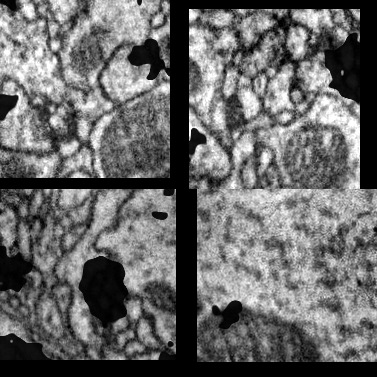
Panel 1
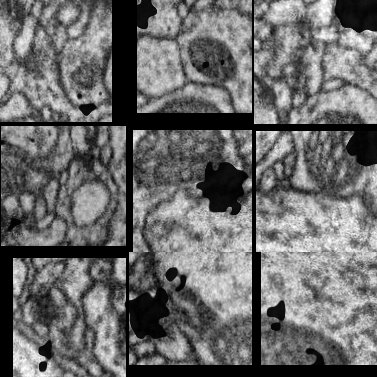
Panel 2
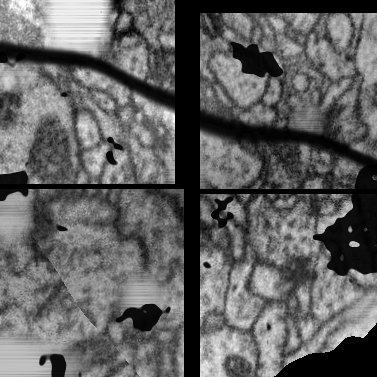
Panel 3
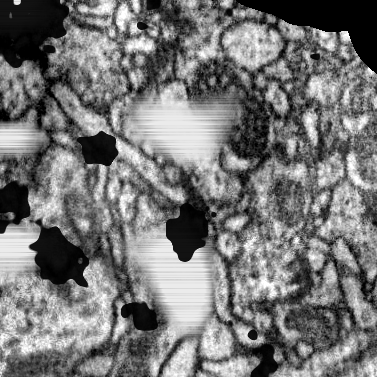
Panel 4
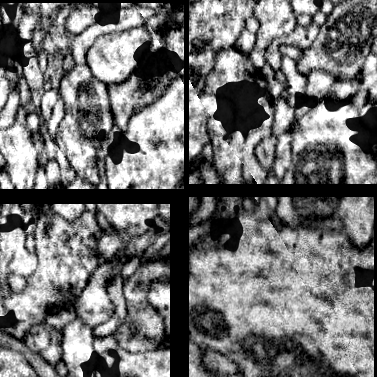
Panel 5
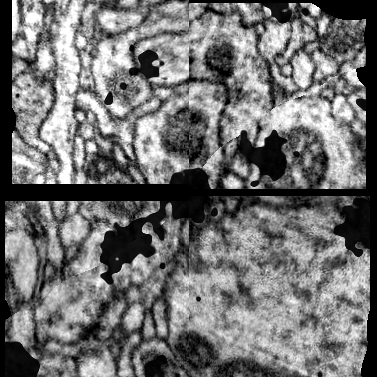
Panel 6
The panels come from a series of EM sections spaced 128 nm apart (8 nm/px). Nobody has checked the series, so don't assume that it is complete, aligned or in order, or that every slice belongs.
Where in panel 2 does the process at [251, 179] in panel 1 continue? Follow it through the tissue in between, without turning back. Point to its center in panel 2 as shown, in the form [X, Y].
[267, 183]

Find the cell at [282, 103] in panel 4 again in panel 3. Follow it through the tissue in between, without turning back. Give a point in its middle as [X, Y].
[271, 98]

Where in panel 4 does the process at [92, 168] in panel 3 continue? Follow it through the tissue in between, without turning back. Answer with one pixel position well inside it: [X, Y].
[129, 196]

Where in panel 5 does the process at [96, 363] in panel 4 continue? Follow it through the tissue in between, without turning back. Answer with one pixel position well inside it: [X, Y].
[210, 360]

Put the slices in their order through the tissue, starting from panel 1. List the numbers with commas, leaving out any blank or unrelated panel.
1, 2, 6, 5, 3, 4

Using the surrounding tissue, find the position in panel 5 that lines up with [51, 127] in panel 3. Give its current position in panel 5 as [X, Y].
[312, 171]

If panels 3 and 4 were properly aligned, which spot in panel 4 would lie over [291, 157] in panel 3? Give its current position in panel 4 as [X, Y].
[286, 178]

